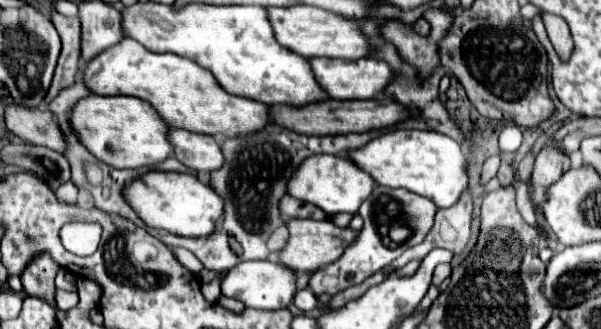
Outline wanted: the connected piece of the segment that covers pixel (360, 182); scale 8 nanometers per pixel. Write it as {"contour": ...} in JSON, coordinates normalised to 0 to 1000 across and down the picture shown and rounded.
{"contour":[[[524,468],[524,474],[514,474],[511,486],[504,486],[498,517],[484,541],[481,590],[494,608],[511,608],[514,620],[537,632],[547,657],[561,650],[561,644],[591,650],[597,638],[597,626],[617,596],[621,565],[624,565],[621,541],[577,474]]]}

